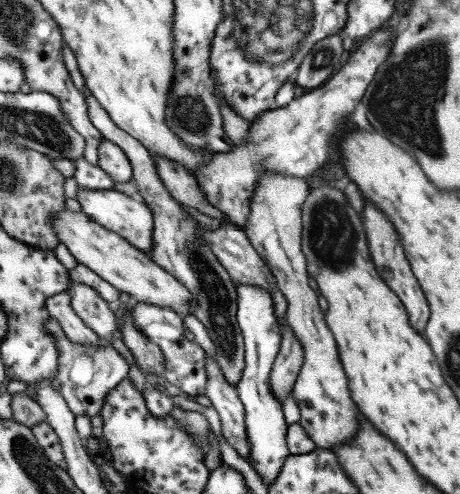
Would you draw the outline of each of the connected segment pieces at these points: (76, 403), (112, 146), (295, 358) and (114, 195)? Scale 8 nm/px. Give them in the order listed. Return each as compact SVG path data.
M51 318L45 323L45 328L49 330L51 336L55 336L57 346L59 346L59 373L55 379L61 382L62 395L70 406L71 412L75 414L86 414L87 416L97 416L102 414L102 408L106 404L106 399L123 380L128 379L129 362L108 345L77 345L65 335L61 324Z
M103 137L98 151L101 168L115 177L117 182L134 180L133 163L121 146Z
M285 319L285 325L282 326L282 348L271 374L273 394L282 404L294 390L295 379L302 361L303 353L299 341L295 339L295 331L291 329L289 321Z
M85 187L77 188L76 200L81 210L85 211L95 222L106 226L109 230L122 235L140 250L150 252L154 241L154 214L147 204L133 200L131 196L113 190L89 190Z

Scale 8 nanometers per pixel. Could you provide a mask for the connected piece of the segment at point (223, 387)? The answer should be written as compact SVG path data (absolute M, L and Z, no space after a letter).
M207 357L208 384L206 396L212 401L221 420L222 434L238 455L243 456L251 465L253 451L247 433L246 408L238 389L233 387L216 361L216 357Z

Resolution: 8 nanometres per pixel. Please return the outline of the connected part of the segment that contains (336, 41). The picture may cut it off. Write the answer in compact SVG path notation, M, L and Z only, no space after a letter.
M339 34L318 40L300 60L295 73L295 84L303 88L319 87L334 71L337 71L347 55Z

